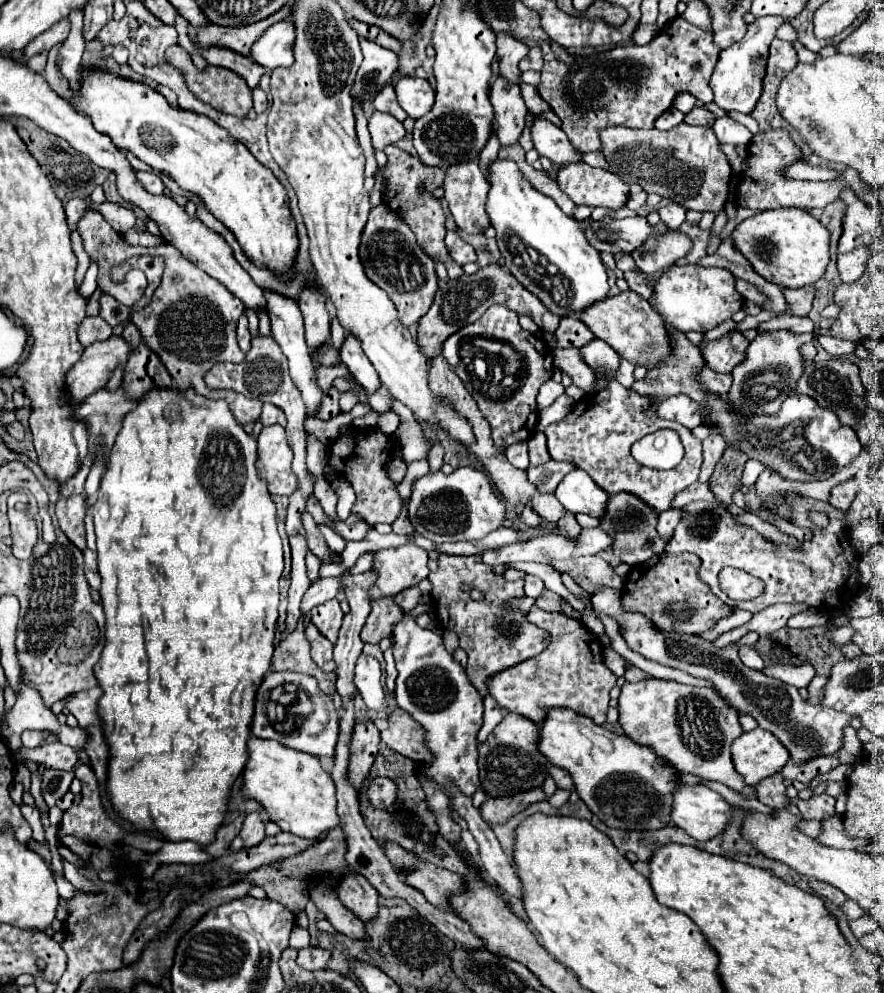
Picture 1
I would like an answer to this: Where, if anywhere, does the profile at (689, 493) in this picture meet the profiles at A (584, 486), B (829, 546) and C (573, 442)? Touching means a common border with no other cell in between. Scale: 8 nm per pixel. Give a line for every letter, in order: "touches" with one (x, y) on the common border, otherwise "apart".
A: apart
B: touches (702, 500)
C: touches (681, 491)

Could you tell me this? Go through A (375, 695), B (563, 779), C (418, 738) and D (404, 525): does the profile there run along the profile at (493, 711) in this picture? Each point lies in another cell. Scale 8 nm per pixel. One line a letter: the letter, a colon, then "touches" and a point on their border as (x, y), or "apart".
A: apart
B: apart
C: apart
D: apart

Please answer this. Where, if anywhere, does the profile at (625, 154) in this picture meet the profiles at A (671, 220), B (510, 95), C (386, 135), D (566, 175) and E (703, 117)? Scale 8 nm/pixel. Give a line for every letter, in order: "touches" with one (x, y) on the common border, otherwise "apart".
A: touches (677, 203)
B: apart
C: apart
D: touches (619, 177)
E: touches (697, 124)

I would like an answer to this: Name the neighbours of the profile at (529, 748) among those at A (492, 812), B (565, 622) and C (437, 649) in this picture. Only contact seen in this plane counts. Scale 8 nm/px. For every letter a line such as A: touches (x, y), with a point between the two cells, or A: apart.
A: touches (515, 793)
B: touches (522, 715)
C: touches (477, 765)

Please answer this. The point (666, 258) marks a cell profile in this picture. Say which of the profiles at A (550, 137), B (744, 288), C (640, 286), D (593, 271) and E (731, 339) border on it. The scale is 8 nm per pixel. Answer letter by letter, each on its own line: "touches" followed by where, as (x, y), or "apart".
A: apart
B: apart
C: touches (648, 273)
D: apart
E: apart

